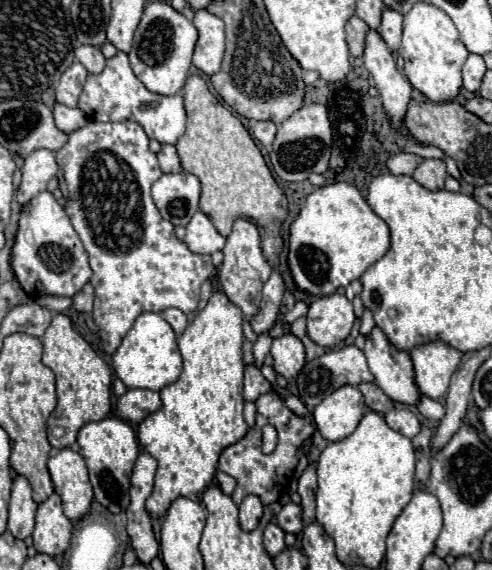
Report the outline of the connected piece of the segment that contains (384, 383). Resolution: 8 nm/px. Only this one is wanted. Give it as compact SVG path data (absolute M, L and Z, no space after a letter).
M374 326L366 336L364 354L374 374L374 382L400 404L416 404L420 400L420 392L414 384L414 368L408 352L398 350L390 344L384 332Z

